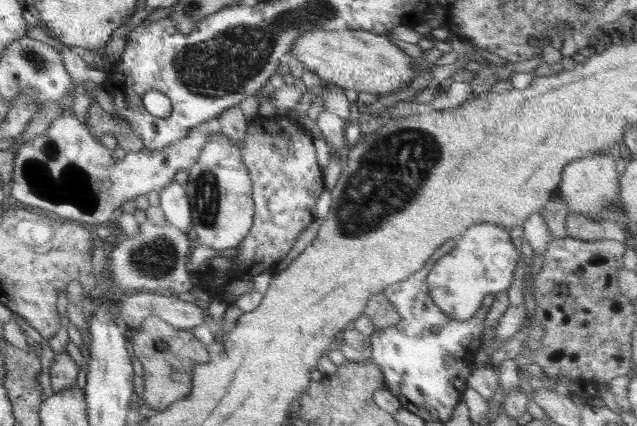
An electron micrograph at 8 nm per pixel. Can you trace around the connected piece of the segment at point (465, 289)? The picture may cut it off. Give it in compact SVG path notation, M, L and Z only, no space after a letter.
M477 224L454 239L456 247L444 255L427 275L428 293L432 302L451 319L467 321L482 306L486 294L506 293L521 255L509 236L509 231L493 224Z

